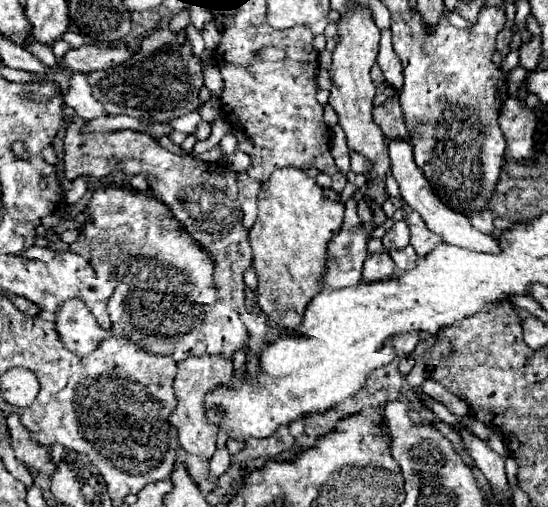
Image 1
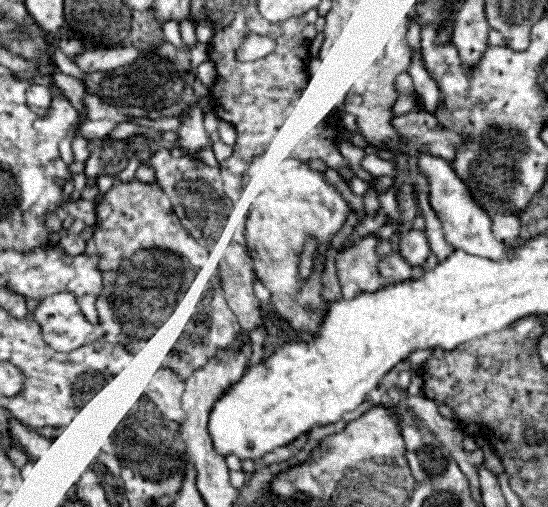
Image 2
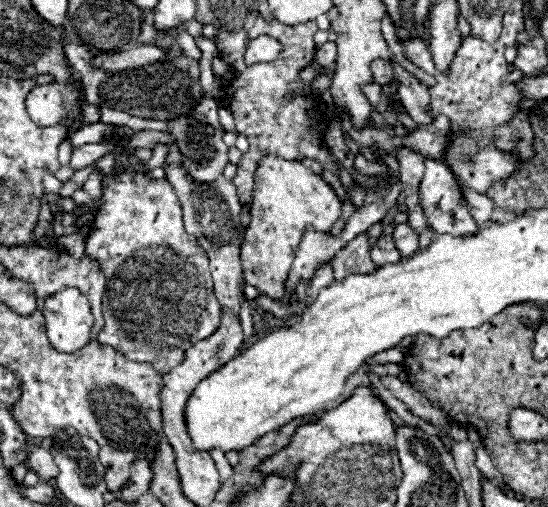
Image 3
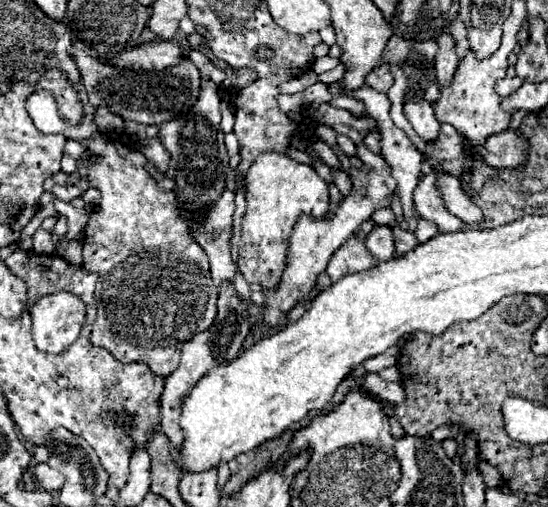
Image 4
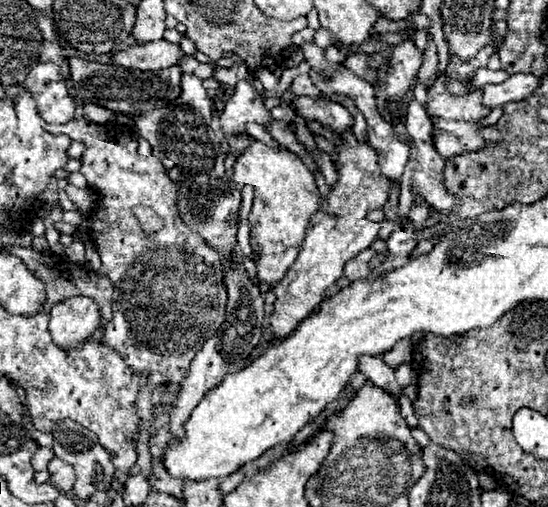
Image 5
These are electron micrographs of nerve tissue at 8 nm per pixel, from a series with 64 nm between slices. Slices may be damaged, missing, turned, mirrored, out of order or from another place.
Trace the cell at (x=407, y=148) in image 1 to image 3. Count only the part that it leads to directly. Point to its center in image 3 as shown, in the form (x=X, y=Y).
(x=444, y=204)

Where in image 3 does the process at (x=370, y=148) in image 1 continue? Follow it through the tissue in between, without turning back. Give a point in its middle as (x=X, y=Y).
(x=360, y=41)

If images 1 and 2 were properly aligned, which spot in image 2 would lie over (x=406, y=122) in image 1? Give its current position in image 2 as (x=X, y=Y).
(x=439, y=131)

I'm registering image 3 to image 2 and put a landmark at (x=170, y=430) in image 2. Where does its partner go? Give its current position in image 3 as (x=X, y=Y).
(x=152, y=415)

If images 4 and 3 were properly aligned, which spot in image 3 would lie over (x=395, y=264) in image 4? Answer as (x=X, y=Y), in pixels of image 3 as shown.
(x=399, y=264)

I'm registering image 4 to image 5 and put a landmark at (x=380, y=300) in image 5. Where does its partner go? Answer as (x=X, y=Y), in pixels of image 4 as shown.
(x=365, y=303)

